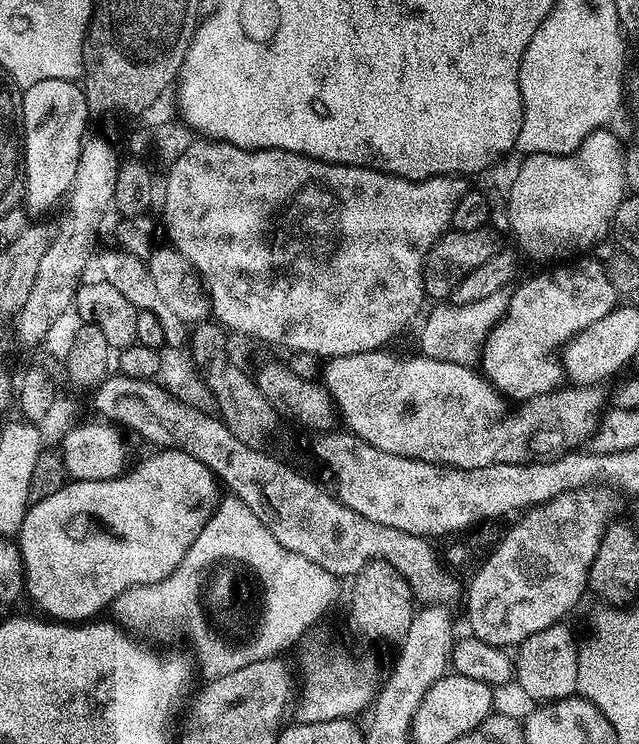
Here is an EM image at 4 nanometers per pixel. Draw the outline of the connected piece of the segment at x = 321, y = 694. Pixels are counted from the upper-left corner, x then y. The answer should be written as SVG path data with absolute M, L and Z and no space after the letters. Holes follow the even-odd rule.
M317 631L305 635L298 645L300 664L304 667L304 692L309 696L308 704L300 708L299 723L326 722L341 718L352 718L375 701L382 687L380 664L372 656L363 656L335 640L328 632ZM316 635L317 636L312 636Z

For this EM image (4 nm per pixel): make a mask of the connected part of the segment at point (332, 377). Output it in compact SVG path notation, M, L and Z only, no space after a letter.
M377 350L333 356L325 364L328 365L324 368L322 383L336 404L339 419L348 423L349 433L386 454L430 460L450 468L485 468L495 464L534 464L541 460L555 460L557 456L577 451L583 445L580 443L588 435L593 435L602 414L601 389L596 386L557 387L551 392L519 401L513 407L516 409L508 412L509 401L475 367L432 360L421 354L415 354L409 360L399 360L388 350Z

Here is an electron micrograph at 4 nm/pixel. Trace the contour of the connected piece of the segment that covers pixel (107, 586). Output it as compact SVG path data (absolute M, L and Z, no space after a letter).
M180 451L153 453L130 474L106 481L73 480L58 494L29 507L18 533L18 547L24 563L26 596L45 612L45 617L56 622L88 622L99 617L96 615L103 608L112 608L129 588L162 582L186 558L186 550L194 546L194 538L202 534L202 526L216 513L222 488L207 466Z

